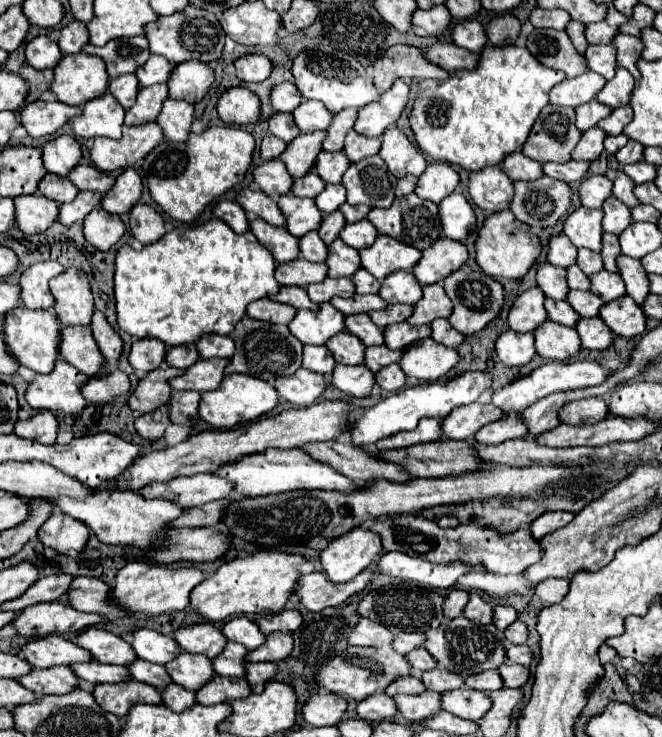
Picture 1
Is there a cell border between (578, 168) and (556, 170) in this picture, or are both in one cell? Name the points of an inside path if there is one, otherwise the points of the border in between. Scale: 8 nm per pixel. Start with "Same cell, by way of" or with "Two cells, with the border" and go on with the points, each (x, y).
Same cell, by way of (568, 174)

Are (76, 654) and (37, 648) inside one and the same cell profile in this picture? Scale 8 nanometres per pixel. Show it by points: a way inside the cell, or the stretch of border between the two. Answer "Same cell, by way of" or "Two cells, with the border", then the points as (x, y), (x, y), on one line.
Same cell, by way of (73, 653)

